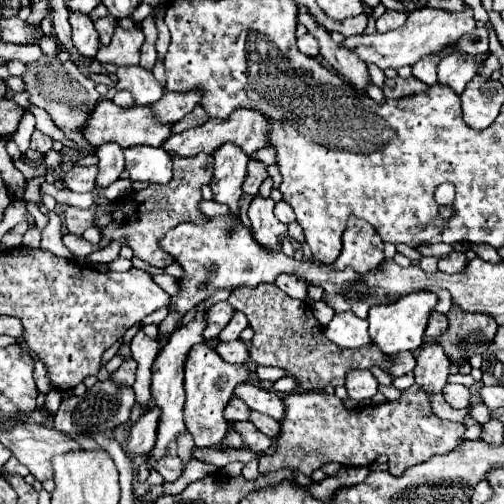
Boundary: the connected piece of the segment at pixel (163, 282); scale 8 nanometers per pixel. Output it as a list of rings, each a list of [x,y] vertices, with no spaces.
[[[160,273],[160,275],[154,275],[152,279],[154,279],[154,283],[160,285],[168,295],[174,295],[174,293],[178,291],[178,281],[176,281],[176,277],[172,277],[172,275]]]

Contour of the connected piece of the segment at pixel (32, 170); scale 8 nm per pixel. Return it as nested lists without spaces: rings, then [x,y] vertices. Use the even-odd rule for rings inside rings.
[[[13,158],[11,159],[14,163],[14,166],[23,173],[27,181],[33,179],[36,176],[42,176],[46,174],[46,167],[44,167],[43,165],[39,166],[38,168],[28,165],[23,160],[14,161]]]

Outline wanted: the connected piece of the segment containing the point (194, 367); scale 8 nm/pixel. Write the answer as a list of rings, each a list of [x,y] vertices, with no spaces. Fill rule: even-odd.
[[[202,343],[196,345],[188,359],[186,359],[186,381],[184,381],[184,389],[186,389],[186,405],[184,405],[184,423],[186,423],[186,431],[194,437],[194,443],[198,447],[210,447],[216,445],[224,439],[226,431],[228,431],[228,421],[224,419],[222,411],[226,407],[226,403],[232,397],[232,391],[238,383],[244,383],[252,377],[252,371],[246,365],[232,365],[226,363],[210,345]]]

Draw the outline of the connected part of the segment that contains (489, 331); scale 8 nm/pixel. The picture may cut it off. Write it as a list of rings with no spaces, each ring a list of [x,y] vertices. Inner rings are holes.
[[[452,307],[448,311],[448,319],[448,331],[436,341],[444,347],[446,355],[452,357],[458,367],[474,353],[484,353],[498,329],[494,319],[478,313],[466,313],[460,307]]]

